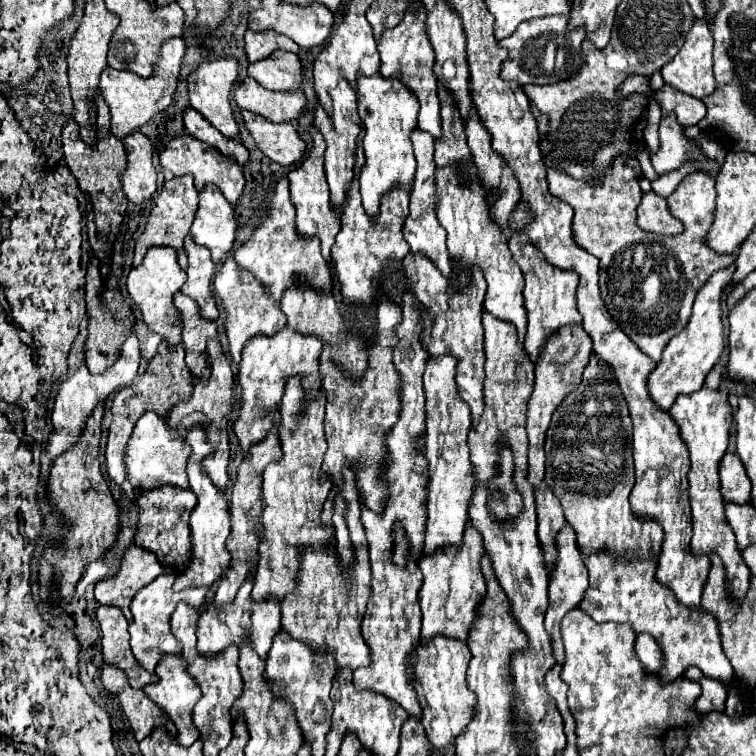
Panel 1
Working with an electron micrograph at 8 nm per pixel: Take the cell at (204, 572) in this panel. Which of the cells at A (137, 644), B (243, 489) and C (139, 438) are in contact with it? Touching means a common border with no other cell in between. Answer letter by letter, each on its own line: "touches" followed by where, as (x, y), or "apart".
A: touches (184, 589)
B: touches (228, 537)
C: touches (187, 461)

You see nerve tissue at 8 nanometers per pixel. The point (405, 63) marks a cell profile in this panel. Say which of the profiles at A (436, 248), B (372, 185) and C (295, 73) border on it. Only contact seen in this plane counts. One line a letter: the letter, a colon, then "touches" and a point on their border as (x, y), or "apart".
A: touches (426, 133)
B: touches (407, 89)
C: apart

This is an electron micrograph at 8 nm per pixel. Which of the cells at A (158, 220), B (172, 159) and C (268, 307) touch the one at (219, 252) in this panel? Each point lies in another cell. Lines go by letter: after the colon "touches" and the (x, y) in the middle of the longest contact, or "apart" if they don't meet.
A: touches (195, 213)
B: touches (220, 192)
C: touches (224, 259)

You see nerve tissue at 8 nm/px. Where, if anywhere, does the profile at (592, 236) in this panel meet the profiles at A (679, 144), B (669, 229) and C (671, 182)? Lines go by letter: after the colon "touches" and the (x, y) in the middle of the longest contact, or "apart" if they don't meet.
A: touches (707, 174)
B: touches (655, 232)
C: touches (676, 187)

